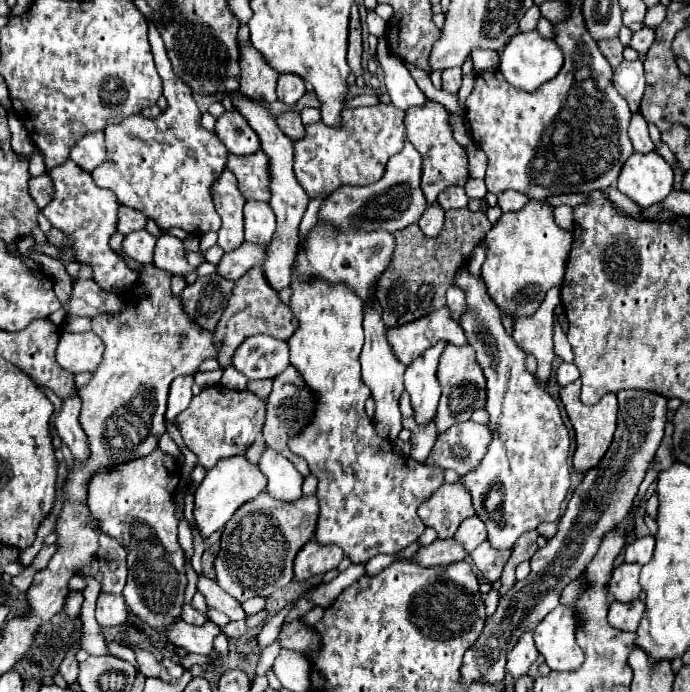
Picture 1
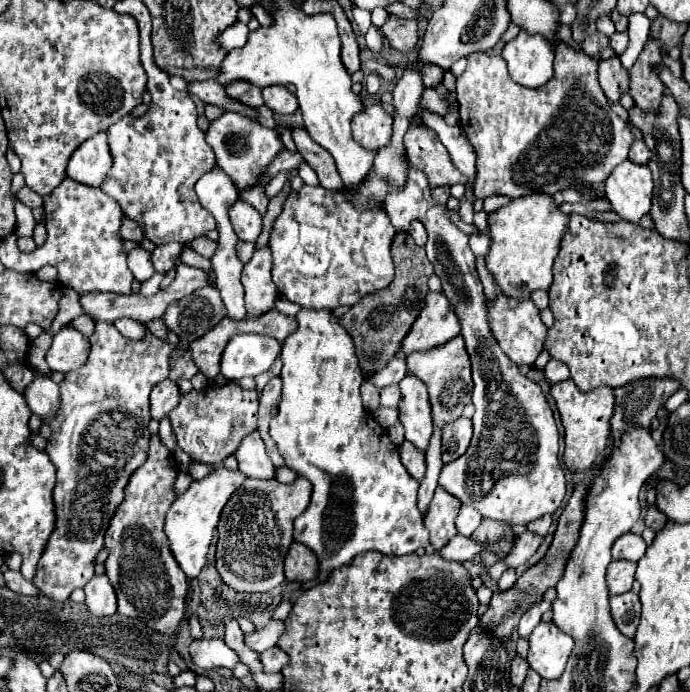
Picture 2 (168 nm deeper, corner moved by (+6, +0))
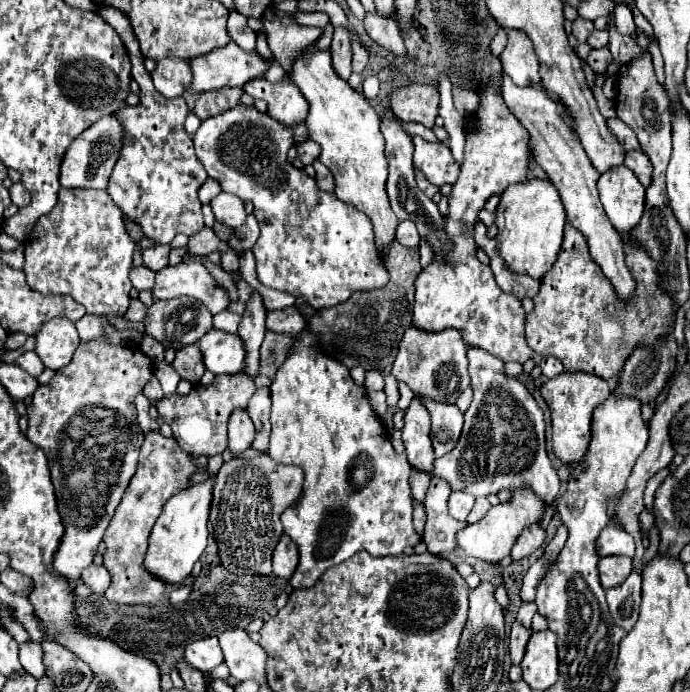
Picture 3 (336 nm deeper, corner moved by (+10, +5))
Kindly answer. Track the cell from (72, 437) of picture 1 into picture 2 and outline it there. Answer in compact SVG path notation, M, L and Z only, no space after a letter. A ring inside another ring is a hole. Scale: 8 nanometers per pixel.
M35 378L25 390L25 400L33 414L47 424L49 418L57 414L57 406L61 404L59 386L51 378Z

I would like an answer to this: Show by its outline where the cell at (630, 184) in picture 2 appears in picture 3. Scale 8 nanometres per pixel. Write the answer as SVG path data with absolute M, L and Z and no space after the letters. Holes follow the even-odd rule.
M627 167L611 169L599 179L599 195L611 225L619 233L627 233L641 221L645 207L645 187Z

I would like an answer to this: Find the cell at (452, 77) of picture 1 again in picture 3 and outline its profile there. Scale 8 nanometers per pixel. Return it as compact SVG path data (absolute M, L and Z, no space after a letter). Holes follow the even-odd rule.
M365 13L365 31L367 35L381 47L385 47L387 51L391 51L393 55L405 57L405 45L403 45L403 37L401 31L397 27L397 23L391 17L383 17L379 13Z

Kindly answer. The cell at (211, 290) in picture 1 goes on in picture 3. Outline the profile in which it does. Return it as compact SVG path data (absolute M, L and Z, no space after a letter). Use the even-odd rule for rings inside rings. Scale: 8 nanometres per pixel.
M177 297L177 299L169 299L169 301L155 301L145 315L145 335L153 337L155 341L159 341L165 349L183 349L191 343L197 343L213 325L211 325L213 315L205 309L205 305L201 305L201 301L193 299L193 297Z

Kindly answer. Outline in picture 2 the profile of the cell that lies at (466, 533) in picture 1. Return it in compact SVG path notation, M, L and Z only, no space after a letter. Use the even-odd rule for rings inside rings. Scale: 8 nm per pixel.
M461 506L461 510L459 510L459 516L457 516L457 520L455 520L455 526L457 526L457 532L461 534L461 536L471 536L475 530L477 530L477 526L481 524L481 514L473 508L473 506Z

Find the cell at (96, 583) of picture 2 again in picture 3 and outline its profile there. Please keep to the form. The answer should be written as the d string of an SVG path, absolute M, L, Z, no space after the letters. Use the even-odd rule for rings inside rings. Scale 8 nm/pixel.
M89 565L83 569L81 573L81 581L91 587L95 593L103 595L105 589L109 587L109 581L111 581L111 575L109 571L103 567L103 565Z

